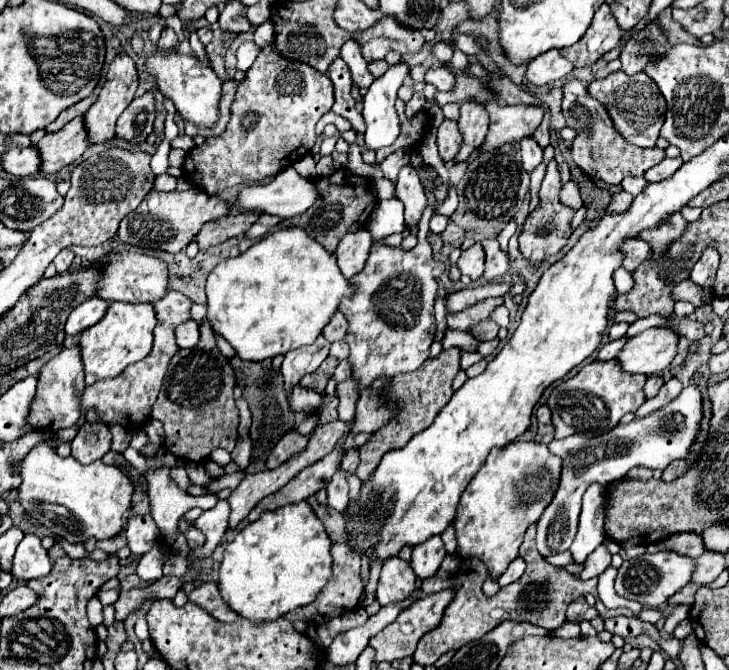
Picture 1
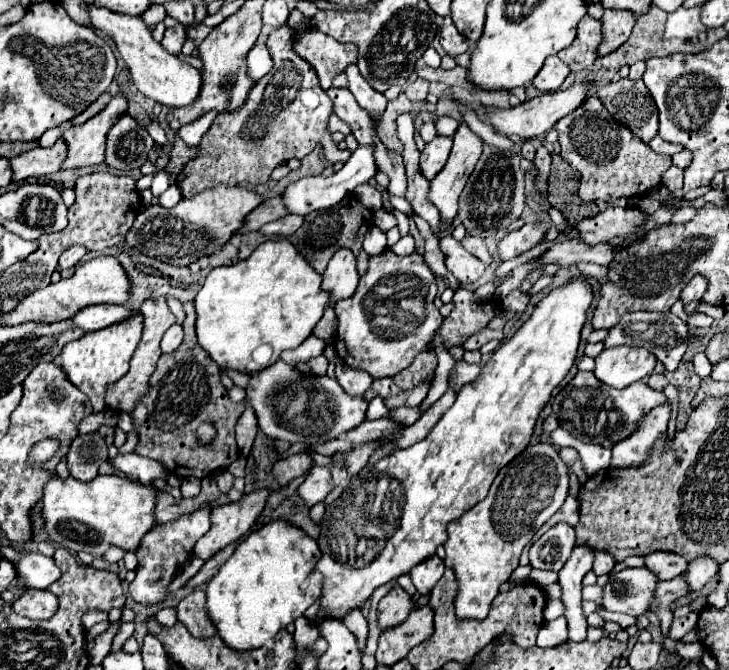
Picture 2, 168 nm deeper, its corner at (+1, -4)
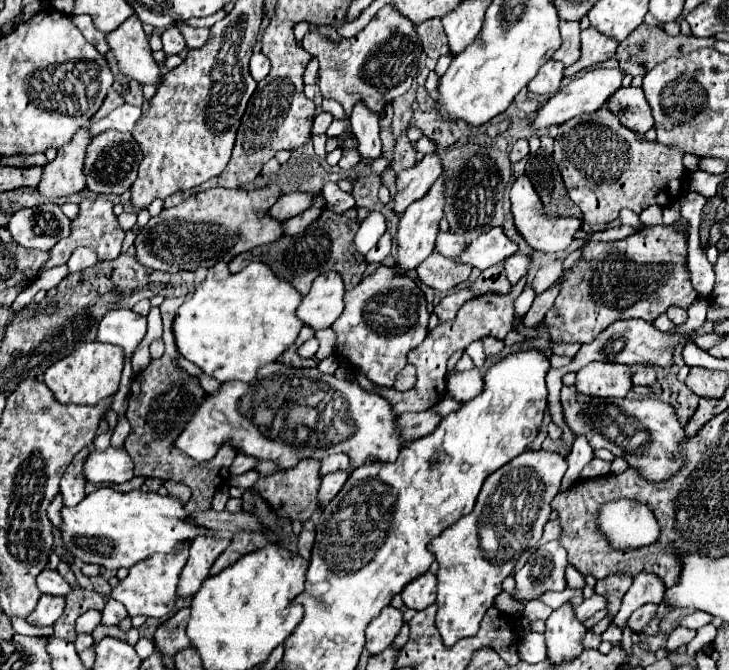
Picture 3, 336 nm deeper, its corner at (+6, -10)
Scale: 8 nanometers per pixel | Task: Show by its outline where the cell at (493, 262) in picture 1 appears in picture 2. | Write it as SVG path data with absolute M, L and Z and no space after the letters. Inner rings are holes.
M467 236L463 242L463 248L467 248L473 256L477 256L479 260L483 260L487 266L491 264L491 254L489 254L489 250L487 250L487 246L485 246L485 242L481 240L481 238L475 238L475 236Z

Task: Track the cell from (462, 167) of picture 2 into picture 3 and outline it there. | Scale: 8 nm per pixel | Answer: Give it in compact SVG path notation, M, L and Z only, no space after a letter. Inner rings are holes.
M438 178L426 198L414 202L408 206L408 210L400 216L398 230L396 230L396 242L398 242L398 254L396 254L396 274L406 274L408 270L414 270L420 262L424 262L434 252L434 240L438 234L438 222L444 218L444 196L442 196L442 178Z

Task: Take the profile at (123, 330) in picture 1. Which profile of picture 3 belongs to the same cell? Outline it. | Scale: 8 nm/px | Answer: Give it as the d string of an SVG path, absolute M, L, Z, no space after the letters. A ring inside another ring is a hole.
M86 342L74 350L74 354L54 362L44 372L44 384L54 394L60 404L98 404L102 398L114 394L120 384L120 374L124 366L124 354L118 346L102 342Z

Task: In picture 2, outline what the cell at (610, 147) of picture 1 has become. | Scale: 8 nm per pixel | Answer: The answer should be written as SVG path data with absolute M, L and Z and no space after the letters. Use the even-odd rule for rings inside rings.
M589 96L575 112L563 116L555 128L559 132L563 160L581 174L579 198L583 202L615 202L617 198L643 196L661 182L663 172L671 166L671 156L653 152L629 128L615 122L597 96Z

